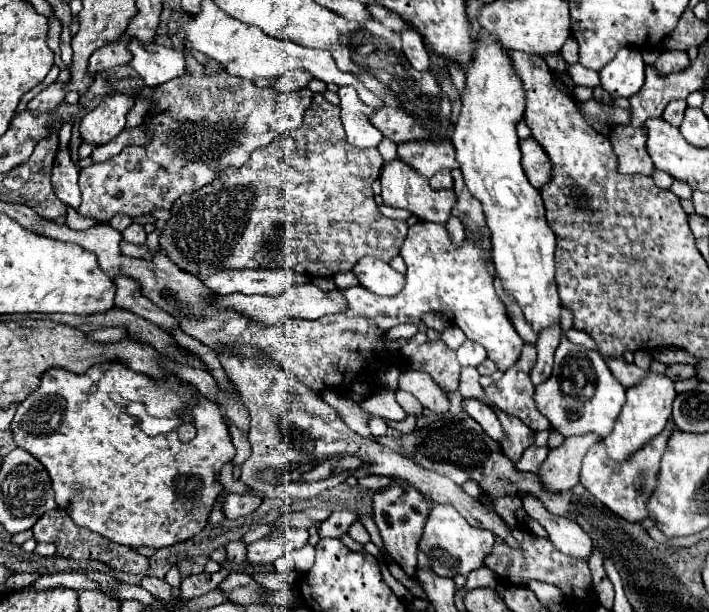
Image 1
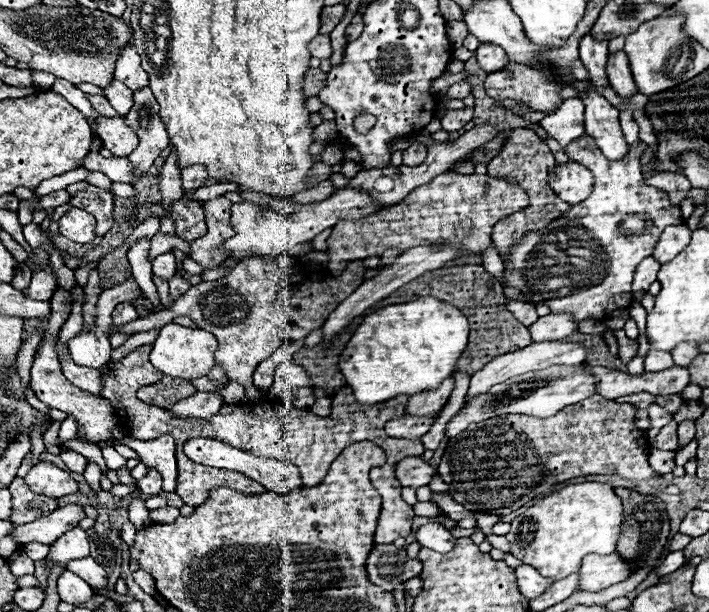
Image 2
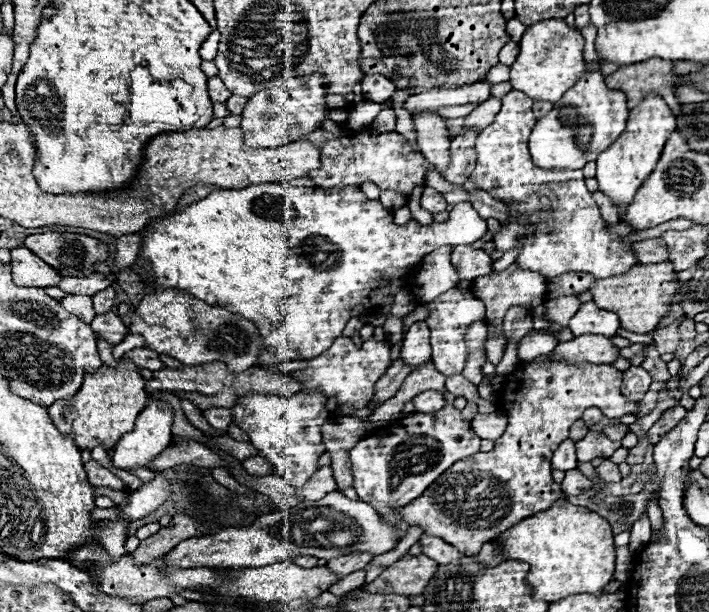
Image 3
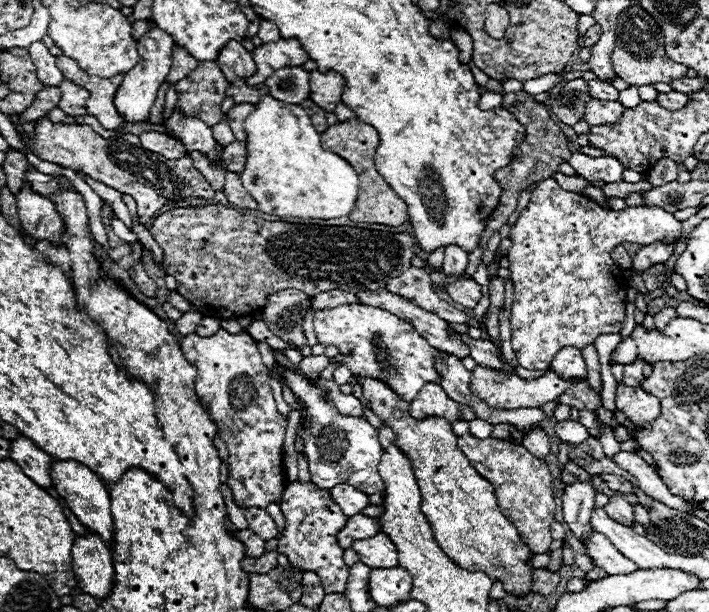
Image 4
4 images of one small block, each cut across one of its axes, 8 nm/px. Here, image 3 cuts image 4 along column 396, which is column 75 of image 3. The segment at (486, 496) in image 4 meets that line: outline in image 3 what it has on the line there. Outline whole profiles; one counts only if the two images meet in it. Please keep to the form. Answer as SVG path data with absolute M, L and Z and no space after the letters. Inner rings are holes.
M120 358L114 372L102 366L96 374L86 376L82 388L72 398L58 400L48 410L60 432L76 436L76 448L92 450L94 446L104 446L104 450L110 450L134 428L136 416L146 404L148 396L144 394L144 378L138 374L138 366L128 358Z

